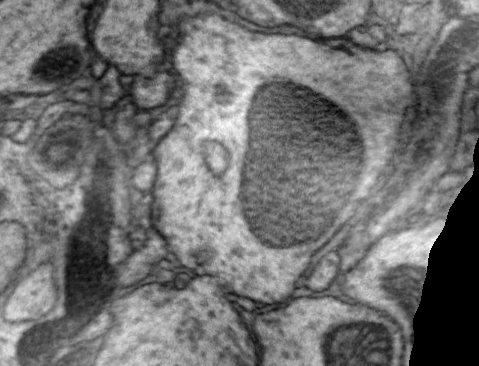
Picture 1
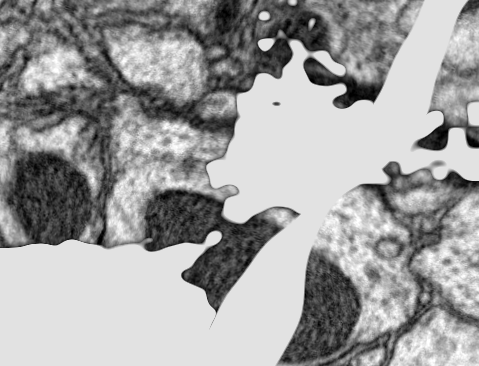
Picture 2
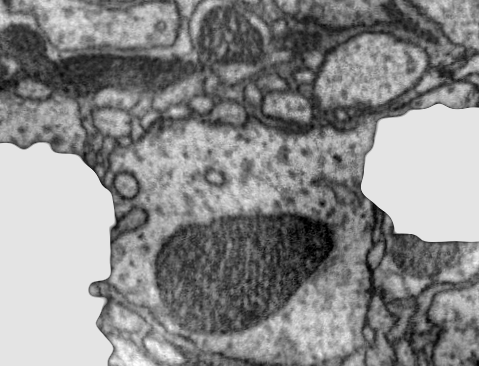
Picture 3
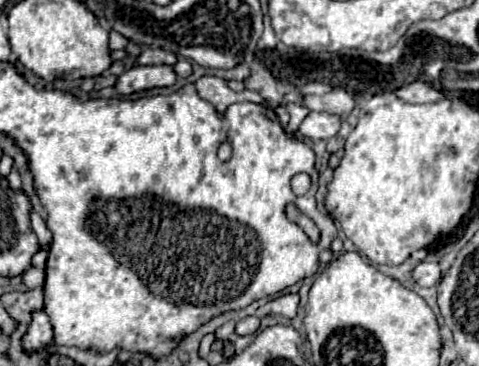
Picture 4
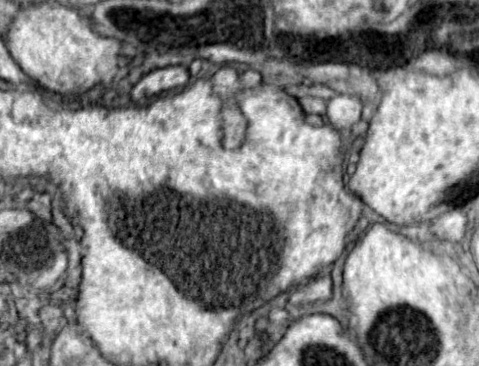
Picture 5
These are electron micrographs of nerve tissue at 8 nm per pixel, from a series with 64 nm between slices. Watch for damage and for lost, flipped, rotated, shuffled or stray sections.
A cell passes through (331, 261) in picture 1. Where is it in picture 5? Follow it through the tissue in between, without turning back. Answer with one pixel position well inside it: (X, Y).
(320, 290)

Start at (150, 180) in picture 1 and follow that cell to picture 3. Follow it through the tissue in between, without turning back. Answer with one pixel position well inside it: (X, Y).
(203, 104)

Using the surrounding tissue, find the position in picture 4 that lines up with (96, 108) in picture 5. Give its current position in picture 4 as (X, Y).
(71, 92)

